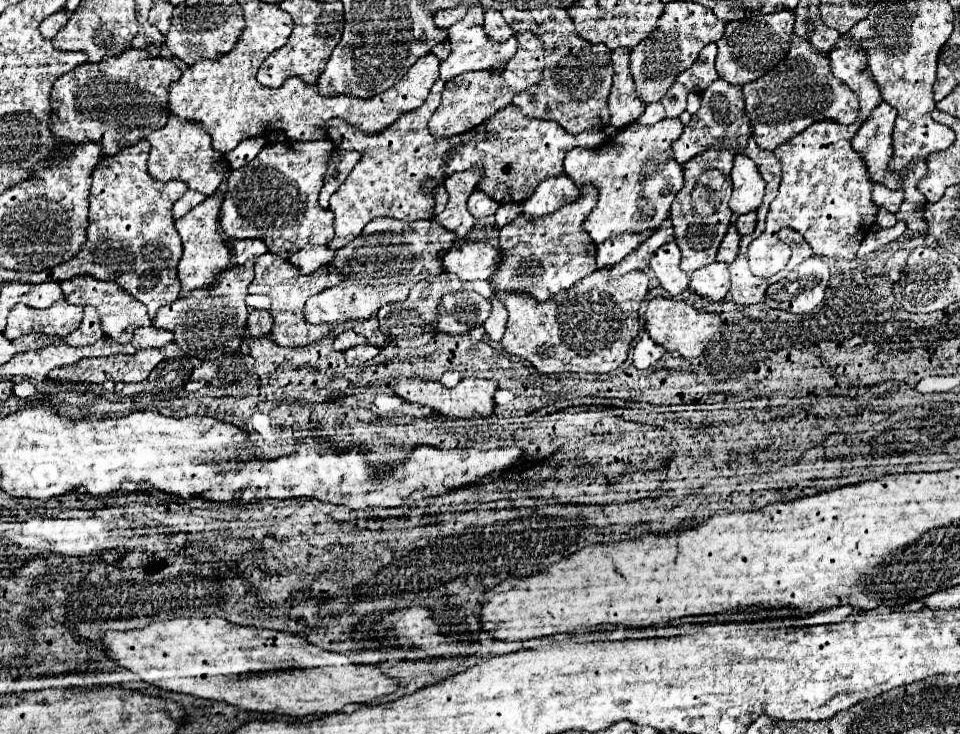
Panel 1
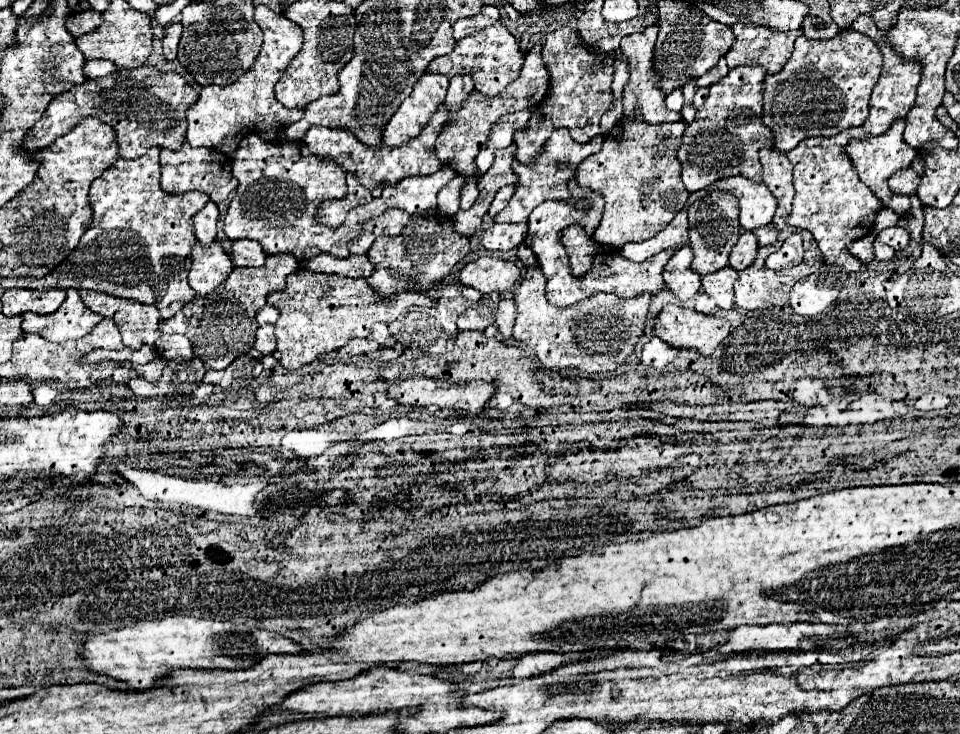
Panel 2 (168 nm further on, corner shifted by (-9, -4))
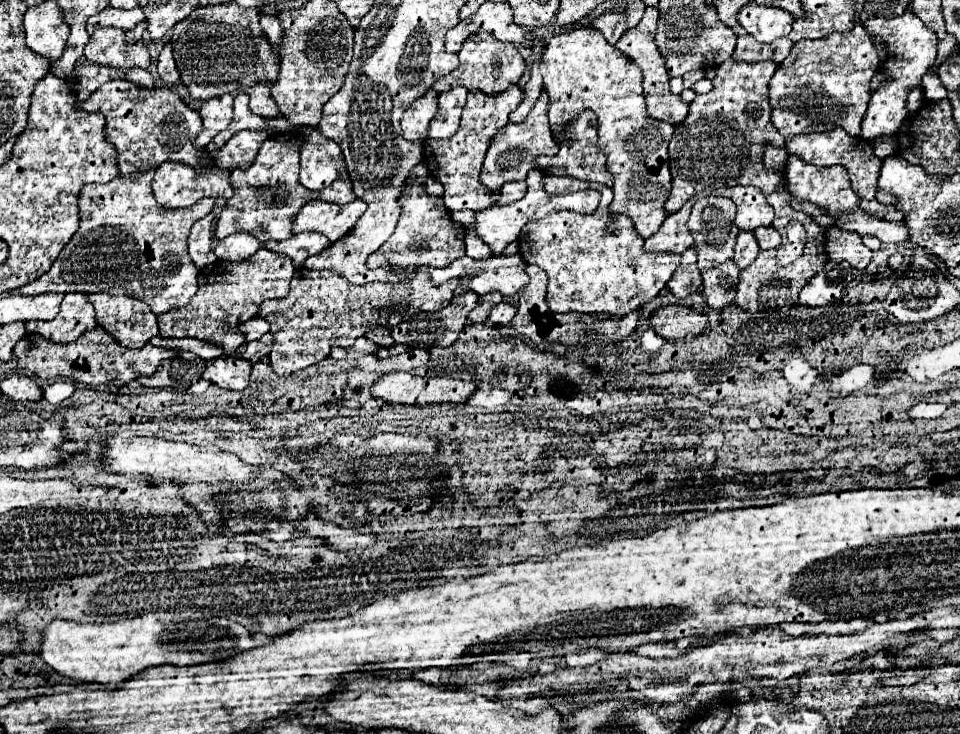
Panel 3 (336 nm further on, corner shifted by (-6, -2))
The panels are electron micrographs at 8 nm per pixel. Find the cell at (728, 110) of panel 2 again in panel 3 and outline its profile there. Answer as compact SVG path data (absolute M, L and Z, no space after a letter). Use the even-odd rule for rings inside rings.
M725 60L713 78L713 90L697 94L689 106L687 118L675 126L669 142L669 170L671 170L671 196L665 202L665 212L677 212L691 196L703 190L717 190L727 186L755 186L765 196L773 194L783 182L783 170L767 170L763 166L763 150L767 144L777 148L785 146L771 124L769 108L769 82L777 64L763 60L757 64Z

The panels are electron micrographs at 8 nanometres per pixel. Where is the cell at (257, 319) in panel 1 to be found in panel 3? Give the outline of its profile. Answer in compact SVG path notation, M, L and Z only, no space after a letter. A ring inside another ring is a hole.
M267 332L267 334L261 336L259 340L255 340L255 342L247 342L247 344L241 348L241 356L243 356L245 360L249 360L249 362L255 364L255 362L267 358L271 346L273 346L273 338L271 338L271 334Z

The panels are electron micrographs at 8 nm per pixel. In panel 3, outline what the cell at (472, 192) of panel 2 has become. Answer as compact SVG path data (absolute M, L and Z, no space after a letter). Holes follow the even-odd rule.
M511 86L497 96L487 96L477 92L469 92L467 104L461 114L461 126L455 136L447 140L425 140L423 142L423 162L429 168L429 174L443 184L443 204L447 210L485 210L493 206L499 198L495 192L487 190L479 182L479 172L483 166L483 158L495 134L509 122L509 114L521 104L523 90L519 86Z

